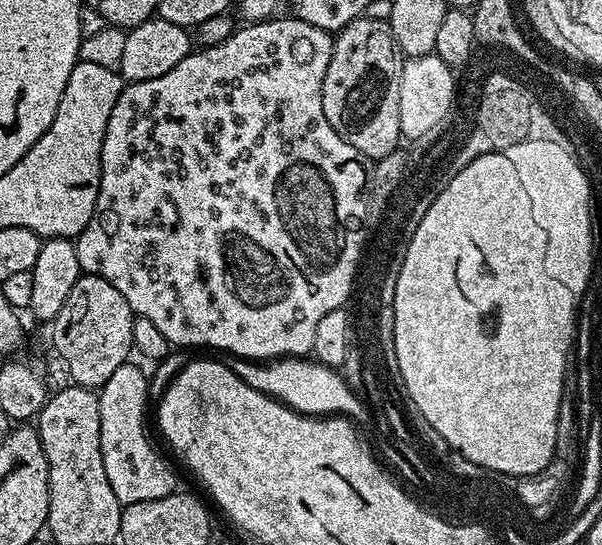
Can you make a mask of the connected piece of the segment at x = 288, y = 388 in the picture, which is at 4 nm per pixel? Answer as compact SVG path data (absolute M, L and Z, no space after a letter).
M282 357L263 362L234 359L230 368L246 385L258 392L274 397L303 415L344 416L363 422L369 413L366 403L349 388L349 383L336 369L319 361L302 357Z

